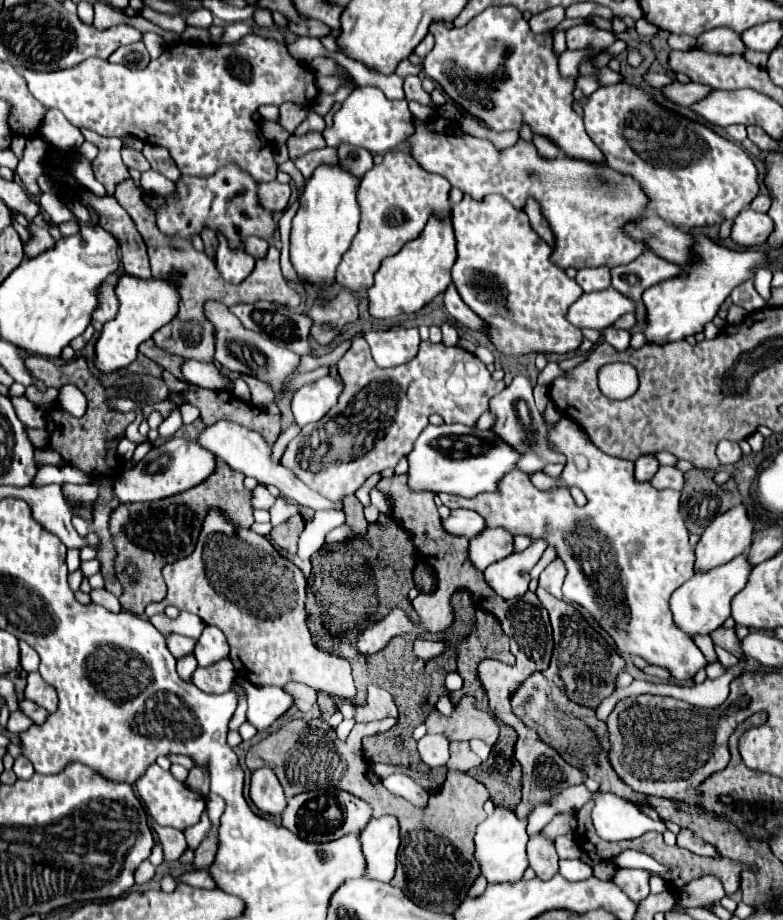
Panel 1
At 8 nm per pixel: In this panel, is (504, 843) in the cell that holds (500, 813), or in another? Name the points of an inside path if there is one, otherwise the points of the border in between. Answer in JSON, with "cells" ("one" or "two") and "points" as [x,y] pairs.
{"cells":"one","points":[[500,831]]}

